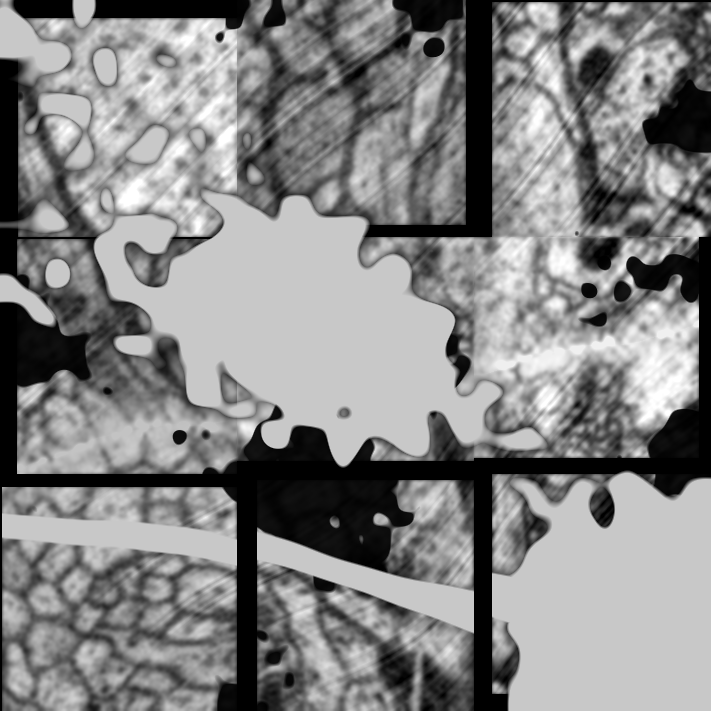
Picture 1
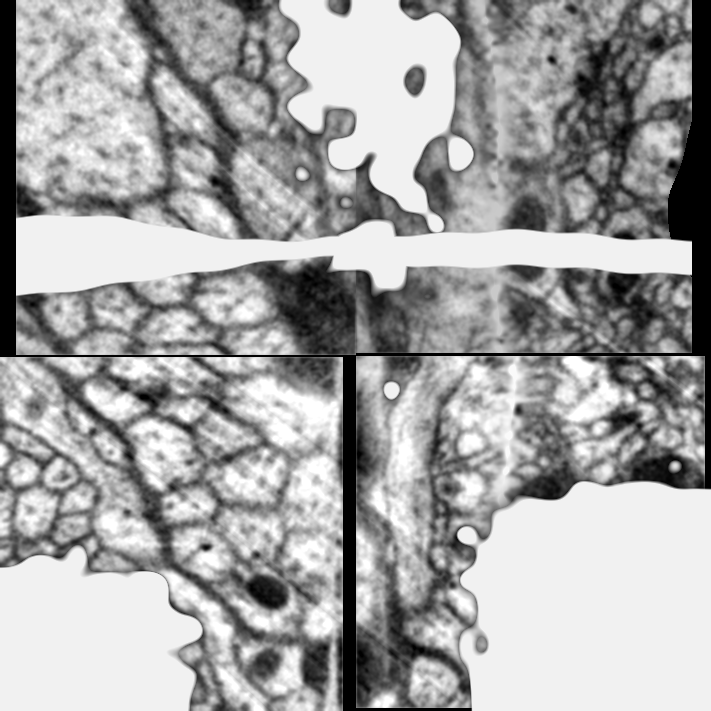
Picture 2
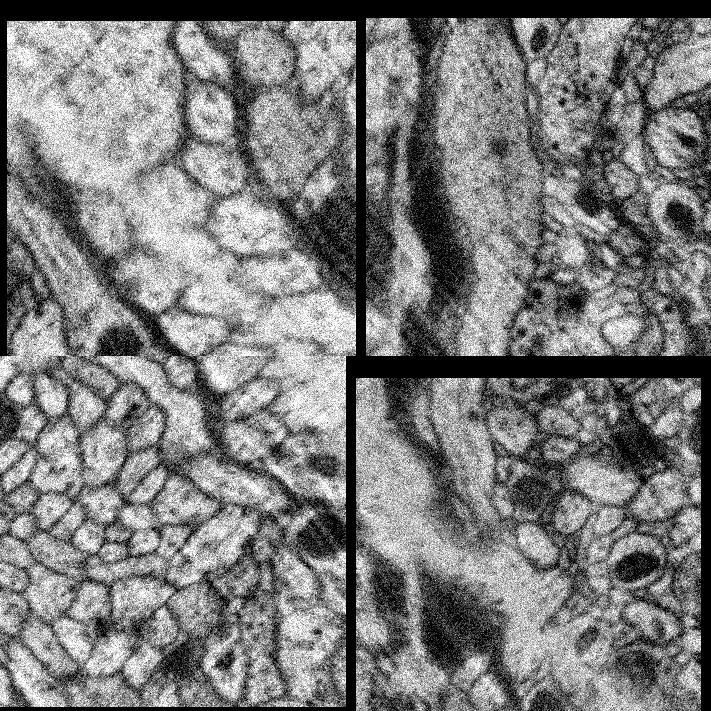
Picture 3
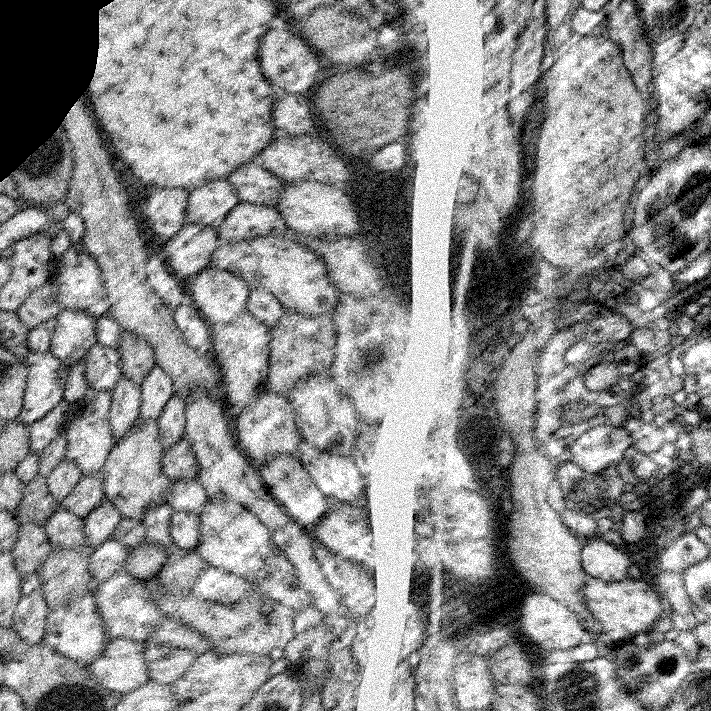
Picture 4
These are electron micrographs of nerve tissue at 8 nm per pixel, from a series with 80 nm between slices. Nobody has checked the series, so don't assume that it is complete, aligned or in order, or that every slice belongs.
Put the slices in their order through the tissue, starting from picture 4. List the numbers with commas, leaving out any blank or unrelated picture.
4, 1, 2, 3

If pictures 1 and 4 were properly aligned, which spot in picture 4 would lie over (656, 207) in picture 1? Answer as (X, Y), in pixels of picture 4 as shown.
(706, 169)

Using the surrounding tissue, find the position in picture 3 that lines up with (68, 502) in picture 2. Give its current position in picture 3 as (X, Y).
(136, 442)

